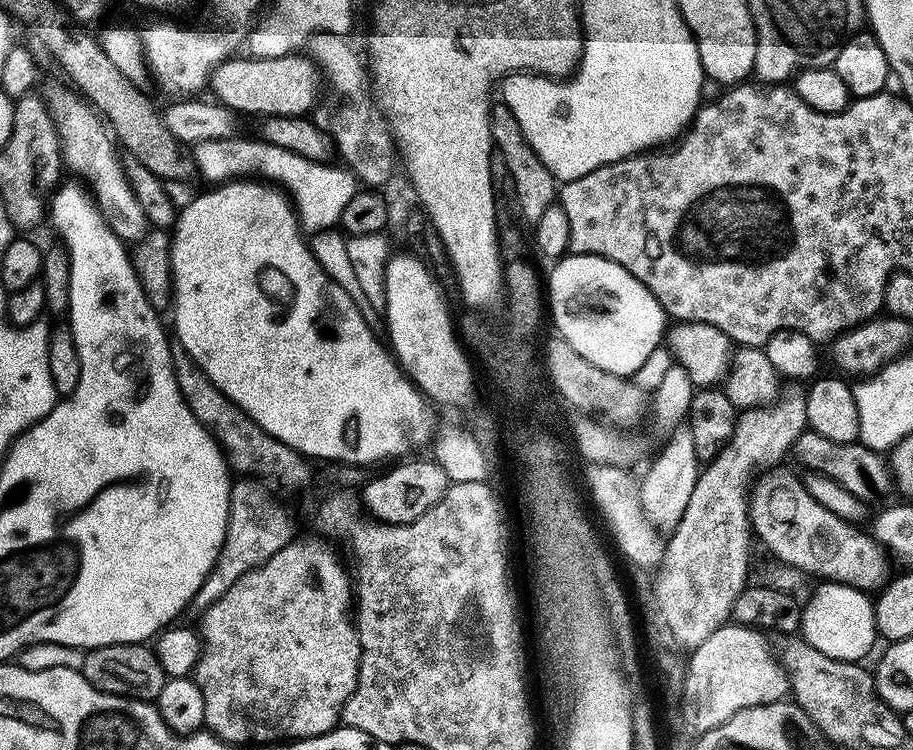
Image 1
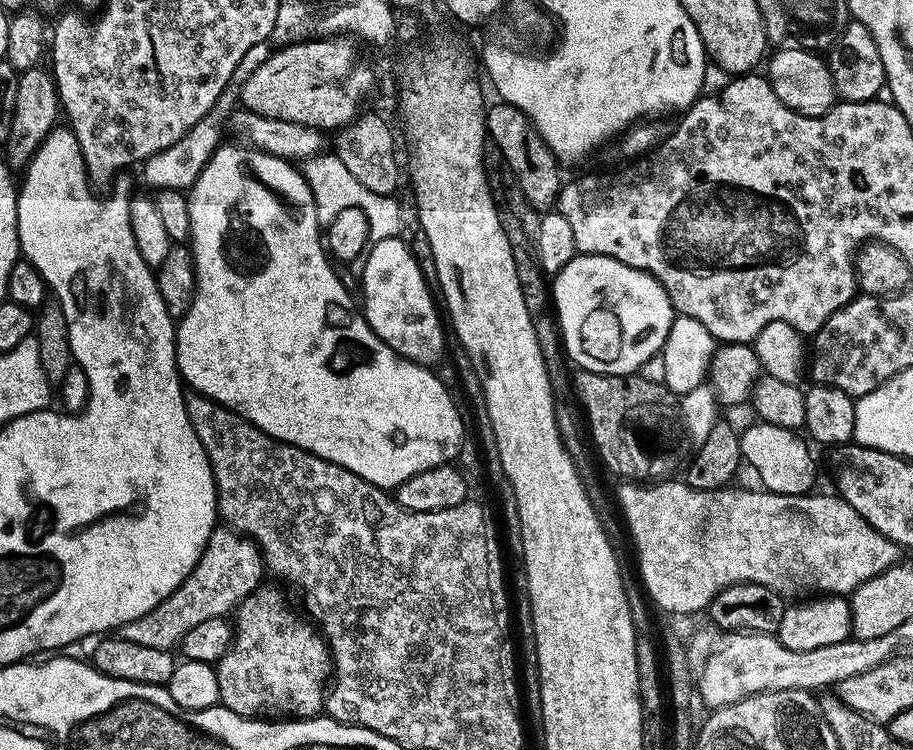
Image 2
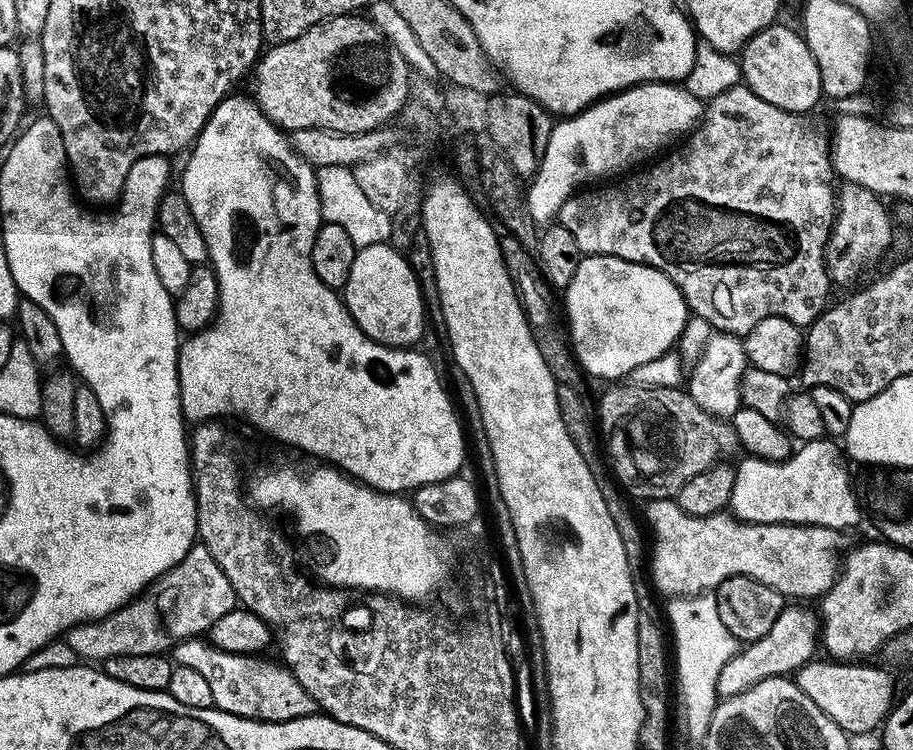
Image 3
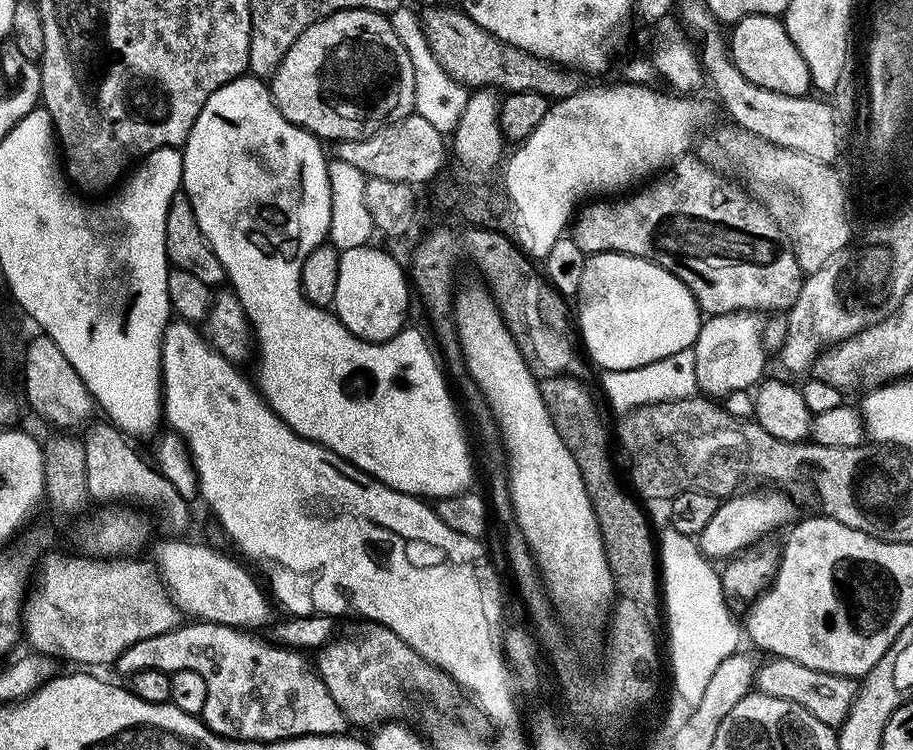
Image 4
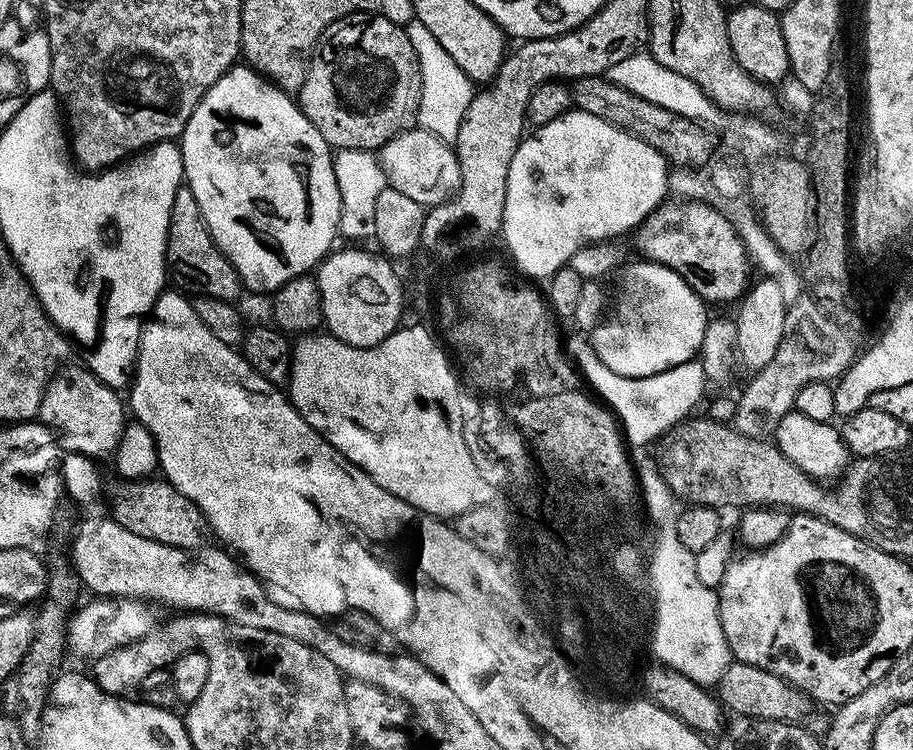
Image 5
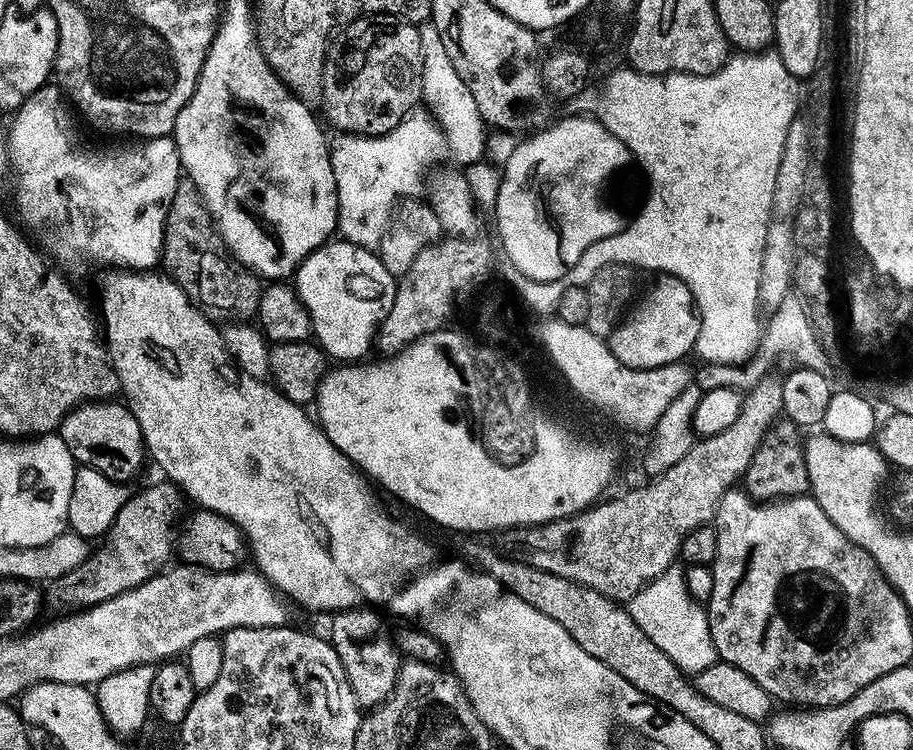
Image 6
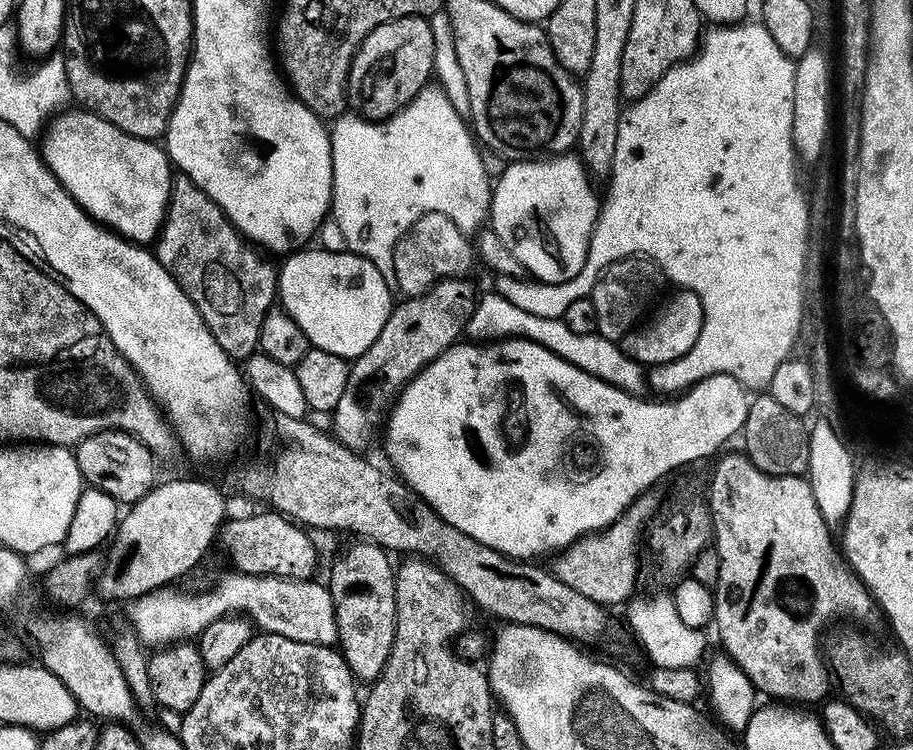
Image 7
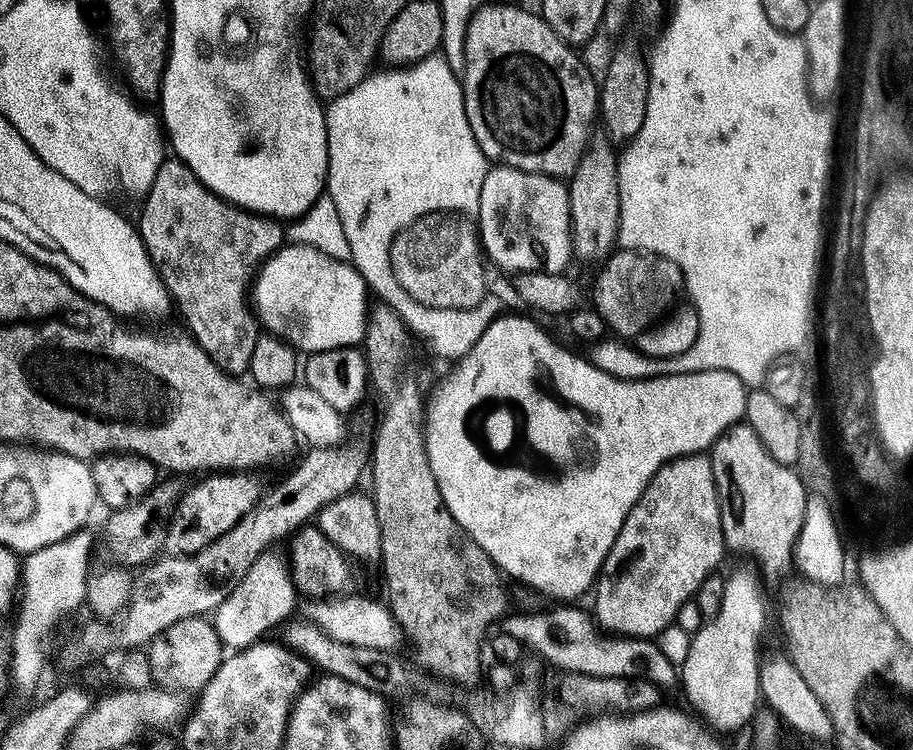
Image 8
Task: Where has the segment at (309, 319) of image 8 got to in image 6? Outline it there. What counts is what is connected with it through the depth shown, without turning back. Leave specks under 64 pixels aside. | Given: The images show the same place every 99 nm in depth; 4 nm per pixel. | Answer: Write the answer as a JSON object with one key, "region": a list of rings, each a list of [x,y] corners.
{"region":[[[340,238],[315,248],[308,257],[300,263],[294,273],[294,287],[301,302],[305,304],[312,323],[312,335],[315,343],[324,349],[325,353],[336,362],[356,362],[368,352],[368,347],[373,347],[377,339],[380,324],[386,318],[390,306],[396,297],[397,277],[382,266],[379,255],[371,248],[359,248],[357,244],[349,244]]]}

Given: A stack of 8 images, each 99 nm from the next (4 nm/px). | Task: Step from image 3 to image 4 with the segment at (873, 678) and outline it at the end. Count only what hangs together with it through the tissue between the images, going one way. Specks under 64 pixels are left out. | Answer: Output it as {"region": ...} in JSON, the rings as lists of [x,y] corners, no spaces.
{"region":[[[783,658],[769,659],[769,664],[761,663],[755,675],[755,687],[774,698],[786,698],[790,702],[798,702],[798,706],[806,706],[818,722],[826,722],[834,729],[839,729],[848,717],[848,711],[856,698],[858,684],[855,679],[846,676],[835,676],[818,670],[810,670],[810,666],[802,666],[802,662]]]}

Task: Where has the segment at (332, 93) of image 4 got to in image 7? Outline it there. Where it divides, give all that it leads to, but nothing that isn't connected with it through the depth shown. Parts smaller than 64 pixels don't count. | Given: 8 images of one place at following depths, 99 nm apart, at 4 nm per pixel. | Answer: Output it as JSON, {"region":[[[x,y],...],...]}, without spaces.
{"region":[[[403,16],[400,21],[392,21],[390,23],[382,23],[377,26],[370,34],[367,35],[367,38],[362,41],[359,47],[356,49],[356,54],[354,59],[351,62],[351,69],[348,72],[348,86],[346,89],[349,101],[352,102],[354,105],[359,106],[357,108],[367,119],[374,119],[374,120],[382,120],[387,119],[392,116],[397,110],[402,109],[411,102],[418,93],[424,87],[427,87],[427,84],[431,81],[433,77],[434,71],[434,36],[432,30],[432,23],[427,17],[422,16]]]}

